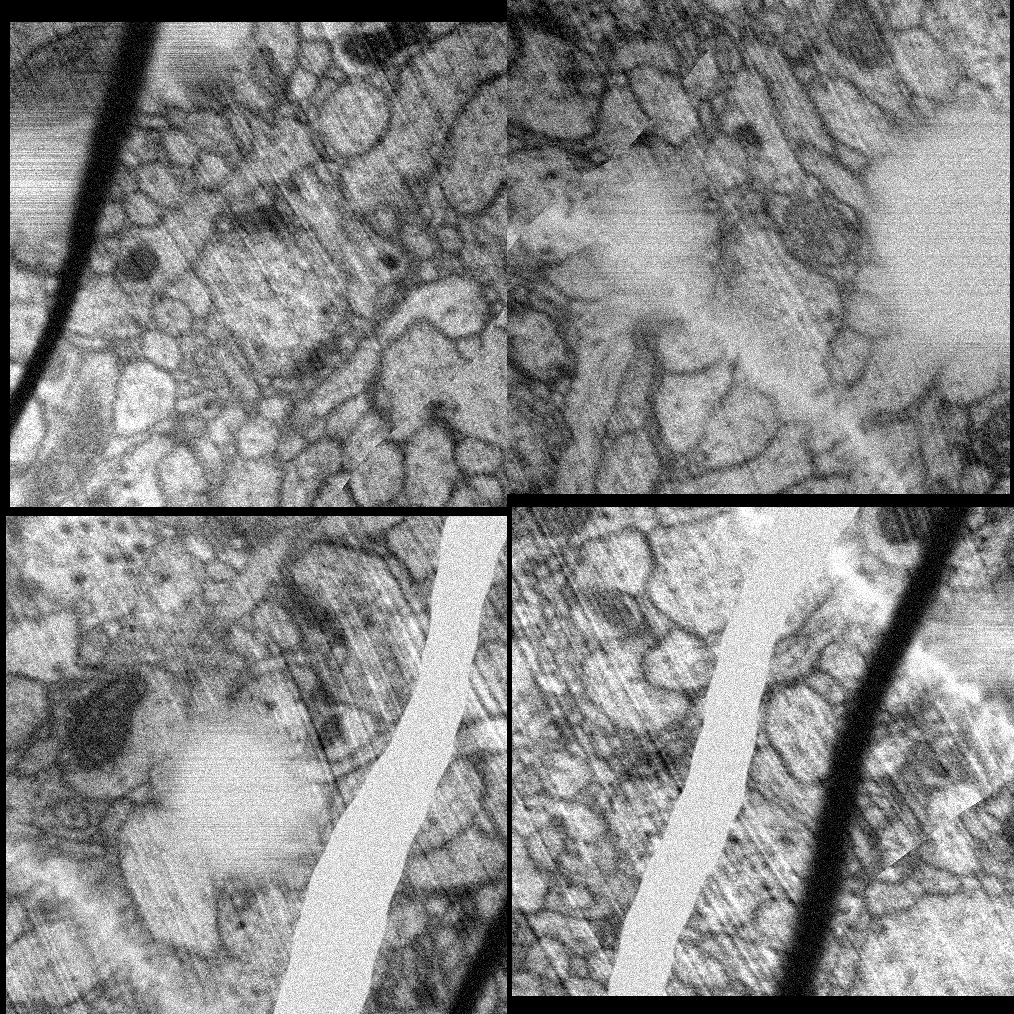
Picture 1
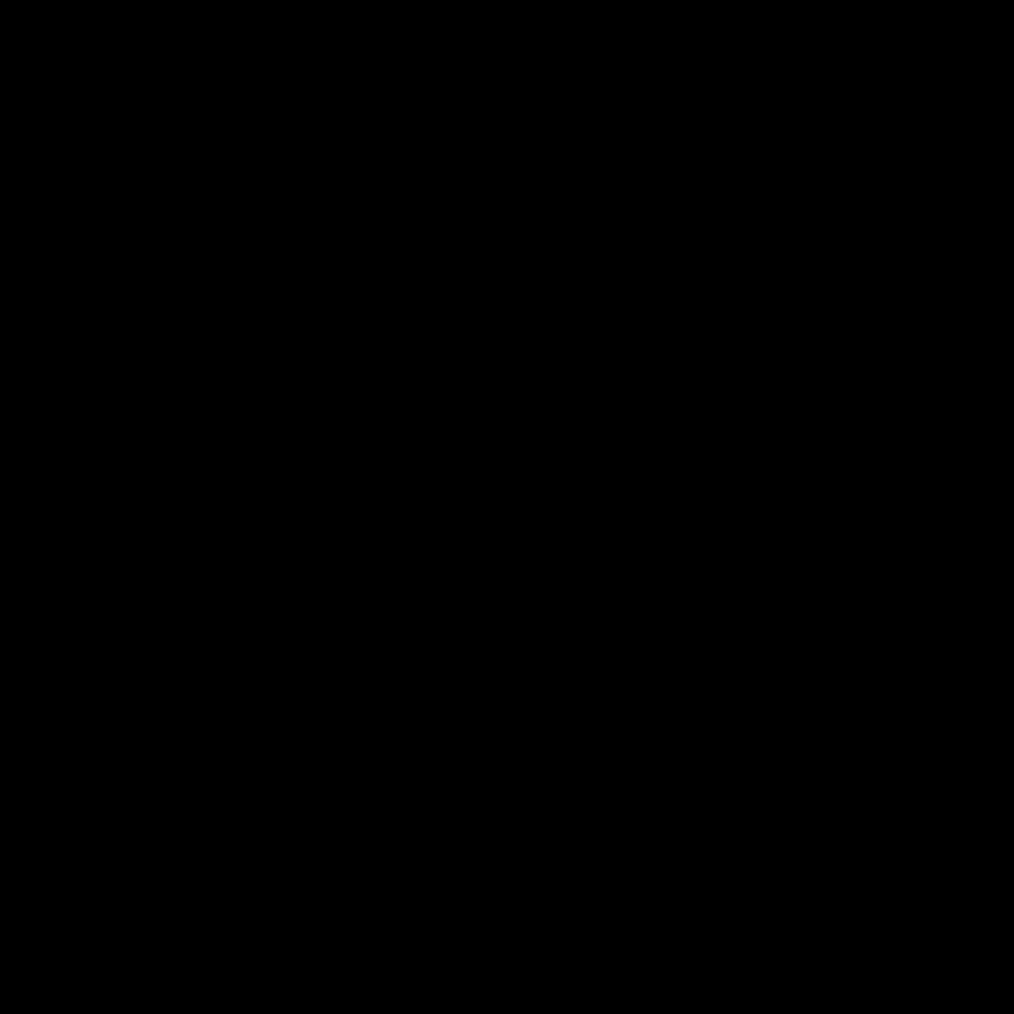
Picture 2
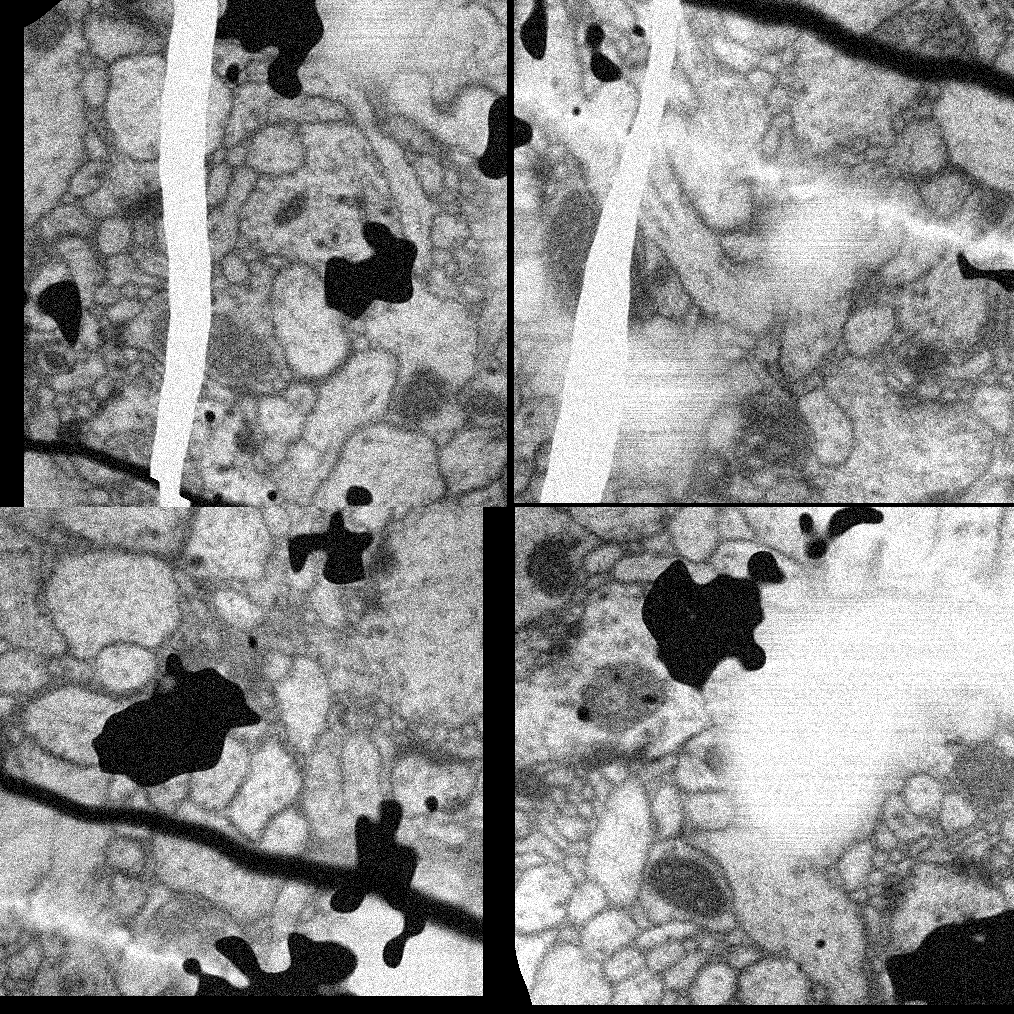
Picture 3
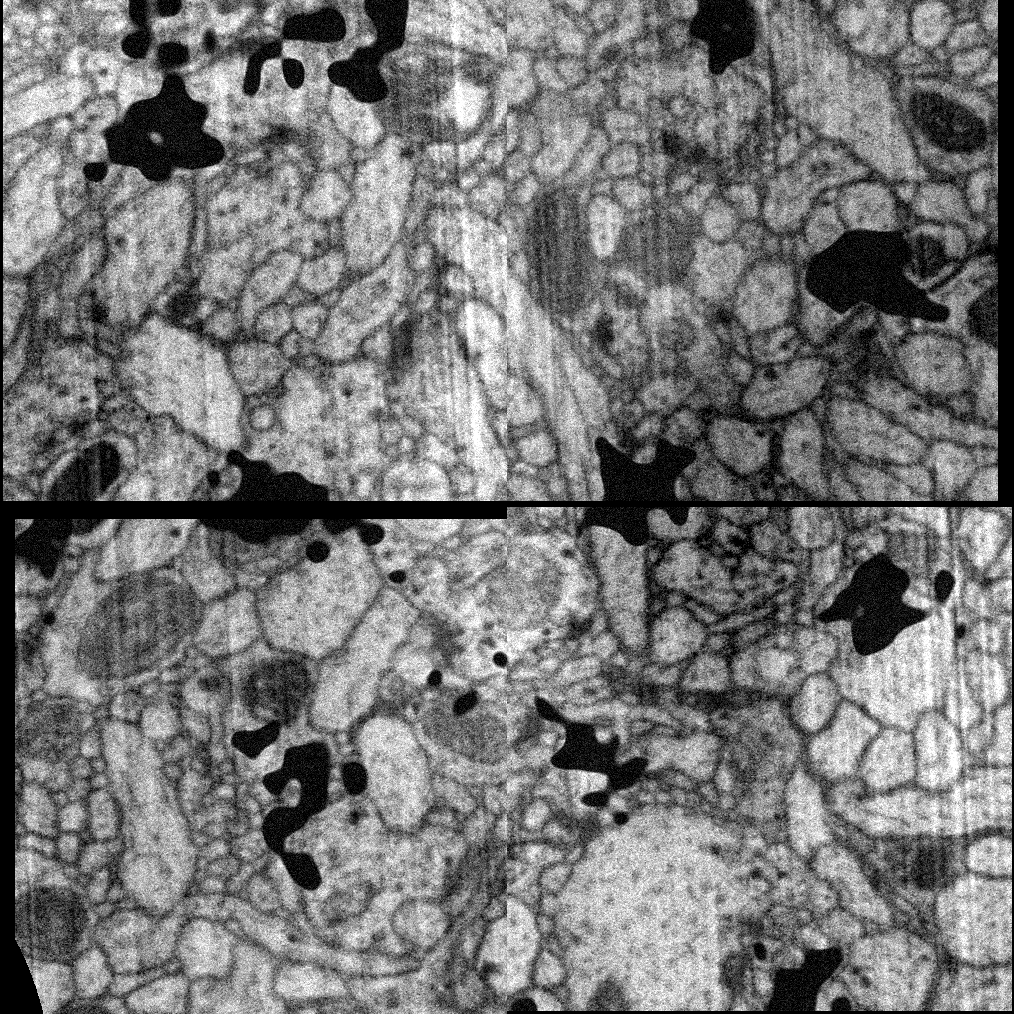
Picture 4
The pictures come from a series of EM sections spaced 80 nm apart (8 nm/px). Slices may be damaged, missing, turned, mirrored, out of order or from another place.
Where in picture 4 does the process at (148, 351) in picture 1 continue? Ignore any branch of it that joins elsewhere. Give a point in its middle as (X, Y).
(633, 192)

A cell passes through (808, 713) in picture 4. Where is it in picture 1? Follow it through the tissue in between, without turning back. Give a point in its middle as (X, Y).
(688, 348)

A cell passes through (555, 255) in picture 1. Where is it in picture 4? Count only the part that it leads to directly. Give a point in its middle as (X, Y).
(676, 636)

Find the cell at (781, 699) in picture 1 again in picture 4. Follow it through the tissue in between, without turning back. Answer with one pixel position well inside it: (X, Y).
(400, 780)

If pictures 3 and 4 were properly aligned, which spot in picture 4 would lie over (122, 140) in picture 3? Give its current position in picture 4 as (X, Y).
(524, 917)

